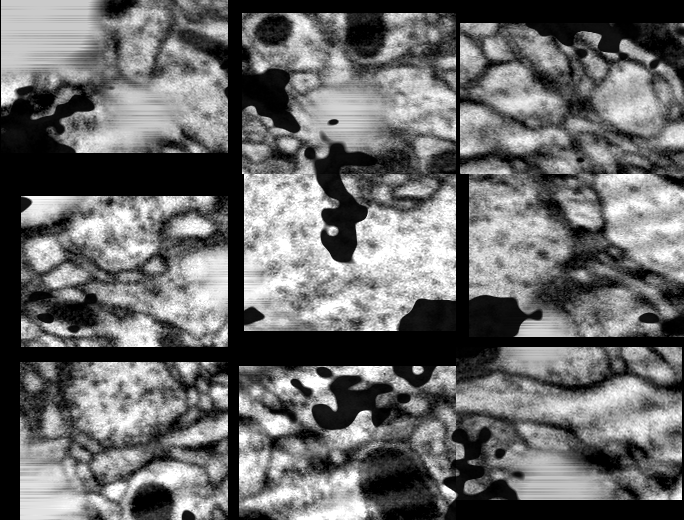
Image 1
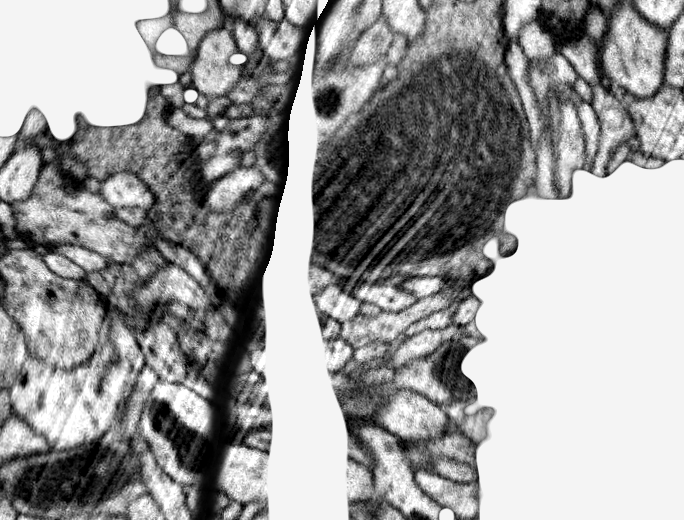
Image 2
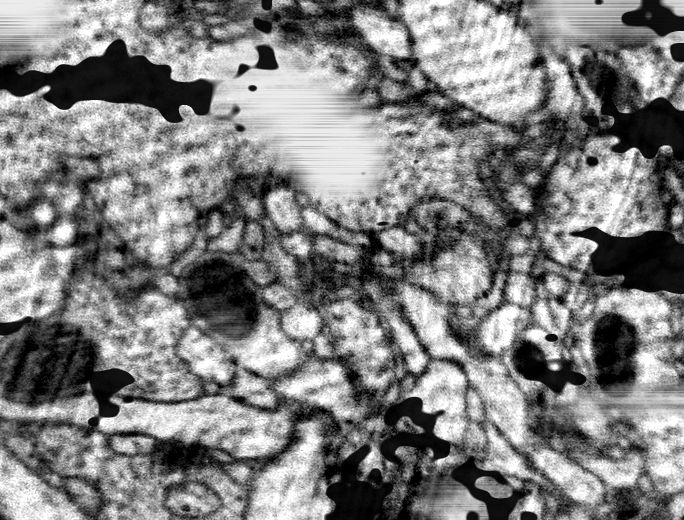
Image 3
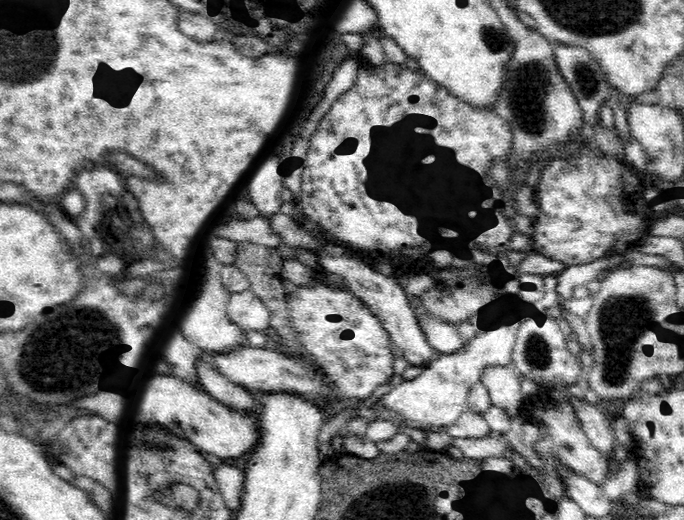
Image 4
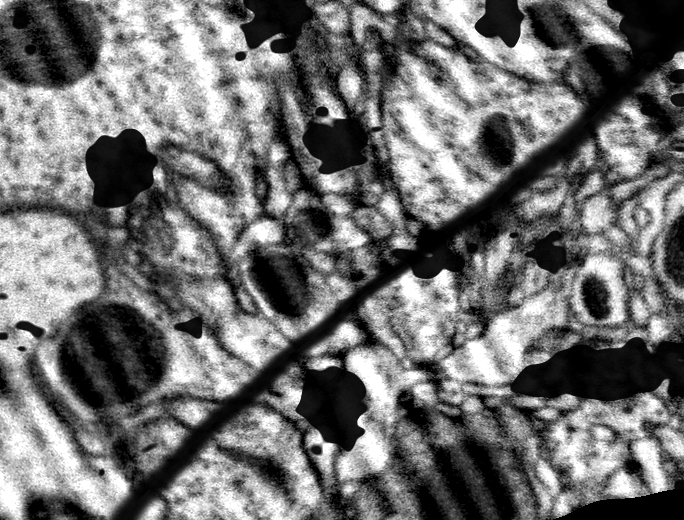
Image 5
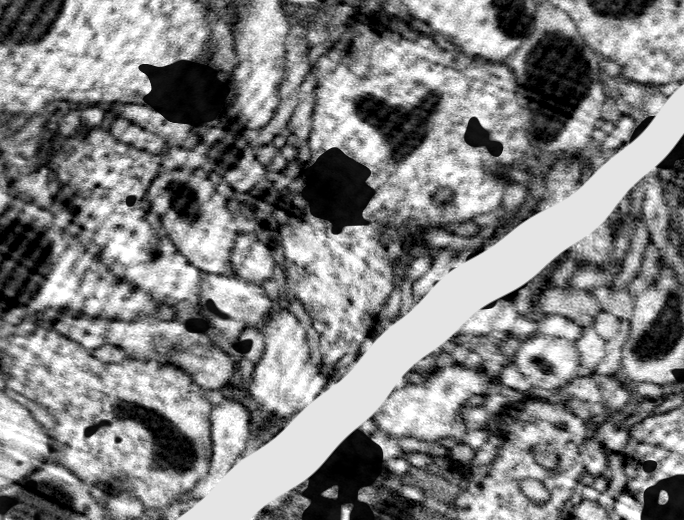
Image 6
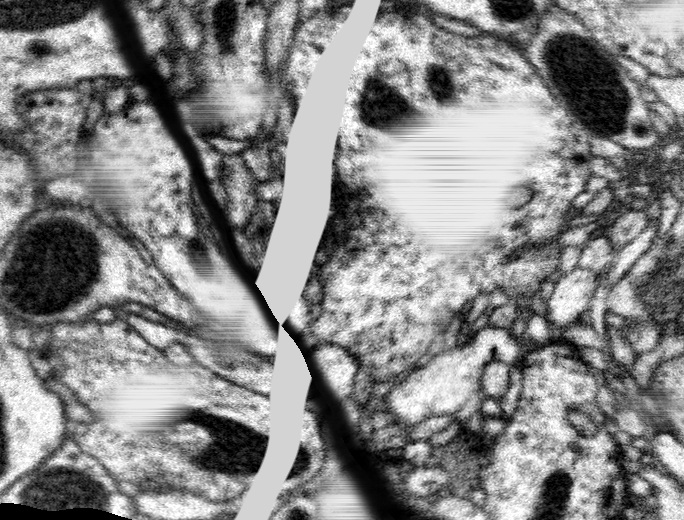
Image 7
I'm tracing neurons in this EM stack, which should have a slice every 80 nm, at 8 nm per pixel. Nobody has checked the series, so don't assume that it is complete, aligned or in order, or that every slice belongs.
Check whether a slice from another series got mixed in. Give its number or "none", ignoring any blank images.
2

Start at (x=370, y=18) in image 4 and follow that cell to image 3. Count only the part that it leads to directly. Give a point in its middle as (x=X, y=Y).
(x=385, y=36)

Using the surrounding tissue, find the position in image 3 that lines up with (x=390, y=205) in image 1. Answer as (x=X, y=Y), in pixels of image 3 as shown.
(x=197, y=34)

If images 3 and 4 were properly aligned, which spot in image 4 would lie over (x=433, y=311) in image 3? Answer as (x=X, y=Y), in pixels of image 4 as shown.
(x=433, y=320)

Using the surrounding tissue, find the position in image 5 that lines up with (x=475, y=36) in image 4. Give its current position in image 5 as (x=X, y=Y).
(x=534, y=32)

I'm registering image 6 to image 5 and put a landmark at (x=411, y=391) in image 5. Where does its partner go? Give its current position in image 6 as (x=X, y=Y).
(x=309, y=392)

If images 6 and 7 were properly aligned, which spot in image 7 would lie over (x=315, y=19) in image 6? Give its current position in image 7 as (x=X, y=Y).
(x=290, y=12)

